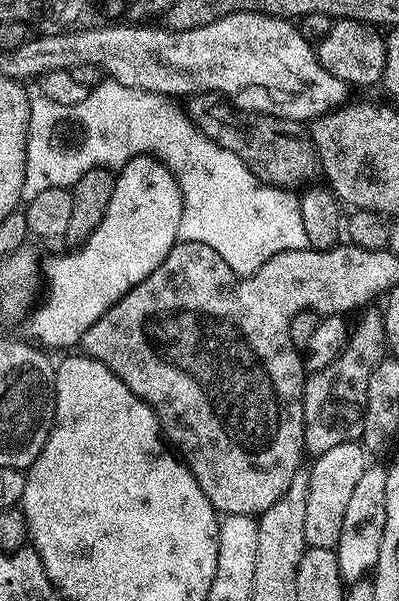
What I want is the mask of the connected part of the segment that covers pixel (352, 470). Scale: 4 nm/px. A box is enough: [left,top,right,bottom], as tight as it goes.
[304,441,368,550]

